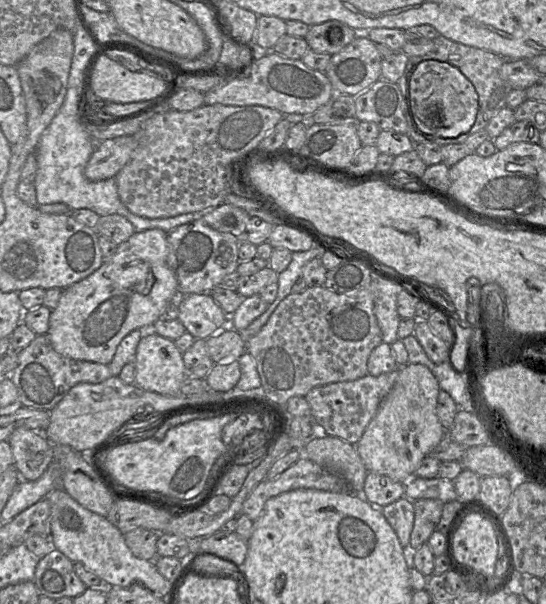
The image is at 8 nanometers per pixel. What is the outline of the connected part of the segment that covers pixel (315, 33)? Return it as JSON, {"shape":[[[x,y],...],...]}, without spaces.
{"shape":[[[330,20],[310,26],[304,39],[311,50],[334,55],[350,44],[358,34],[348,25]]]}

